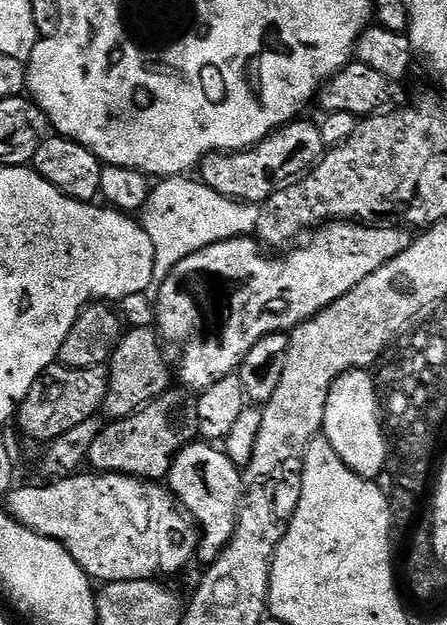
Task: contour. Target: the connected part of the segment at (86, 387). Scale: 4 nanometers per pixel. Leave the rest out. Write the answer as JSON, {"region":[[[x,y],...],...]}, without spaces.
{"region":[[[59,364],[47,366],[20,405],[20,430],[39,444],[53,442],[62,432],[70,432],[70,428],[97,417],[103,411],[107,391],[108,372],[104,366],[85,370],[71,370]]]}

